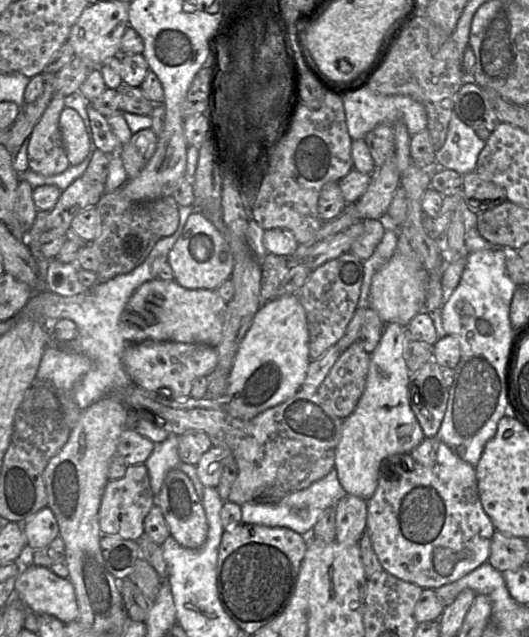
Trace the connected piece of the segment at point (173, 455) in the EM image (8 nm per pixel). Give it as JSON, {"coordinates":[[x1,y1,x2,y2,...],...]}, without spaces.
{"coordinates":[[169,434,164,441,154,444,150,456,143,464,148,470,150,486,156,503,156,497,161,490,165,476,171,469,178,467,181,461,176,435]]}

